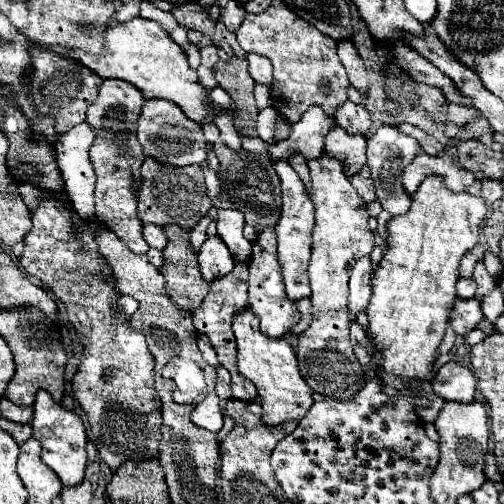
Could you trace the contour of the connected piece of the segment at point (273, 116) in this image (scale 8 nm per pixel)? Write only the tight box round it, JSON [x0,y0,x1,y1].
[257,106,277,144]

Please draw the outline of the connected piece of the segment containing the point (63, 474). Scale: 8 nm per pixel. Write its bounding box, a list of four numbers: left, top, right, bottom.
[31,390,87,488]

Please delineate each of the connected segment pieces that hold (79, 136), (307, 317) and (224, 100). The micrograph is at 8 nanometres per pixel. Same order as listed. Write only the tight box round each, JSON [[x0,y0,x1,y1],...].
[[55,122,96,220],[293,298,311,336],[210,87,235,107]]

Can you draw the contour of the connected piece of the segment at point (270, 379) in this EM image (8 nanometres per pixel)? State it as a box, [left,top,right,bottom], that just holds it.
[233,308,311,426]

